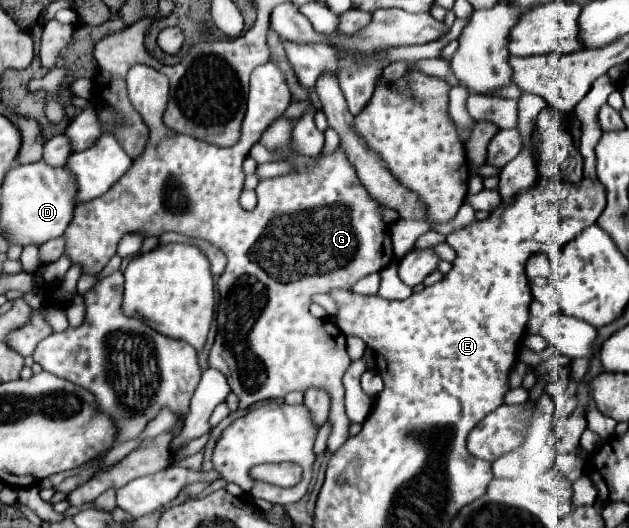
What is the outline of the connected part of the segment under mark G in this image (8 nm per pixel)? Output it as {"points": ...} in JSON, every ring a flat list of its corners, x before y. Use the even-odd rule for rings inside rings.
{"points":[[275,62,261,64,251,72,251,90,241,140,231,148,217,148,203,140,181,136,165,128,163,114,169,101,169,78,153,70,151,66,133,66,128,71,127,91,132,105,151,130,147,148,141,158,133,160,127,176,123,176,111,190,91,202,77,204,75,218,63,234,67,238,65,254,71,258,71,262,79,262,85,274,94,275,115,256,119,240,127,234,139,234,143,238,149,238,161,236,165,232,177,232,189,238,207,240,217,246,227,256,227,266,217,280,217,336,209,352,209,366,225,374,231,390,239,396,239,408,247,408,261,400,281,400,289,392,307,392,309,388,325,390,331,398,331,434,327,438,327,448,329,452,335,452,347,440,347,430,351,424,343,406,345,390,341,382,345,370,351,364,351,358,345,350,345,338,341,330,337,338,331,321,311,316,309,306,311,296,325,294,333,288,351,288,357,280,383,270,393,260,391,236,387,224,381,218,383,206,371,200,363,184,359,184,355,168,351,168,349,160,339,148,335,156,289,158,289,162,293,162,297,170,287,176,260,180,257,186,259,200,255,210,247,212,241,208,239,194,243,192,245,182,243,160,247,158,251,146,263,142,267,148,283,148,283,144,287,144,289,140,291,124,295,124,295,120,287,120,281,116,291,104,291,92,287,88,283,72,277,68],[117,198,129,198,129,202,123,206]]}

